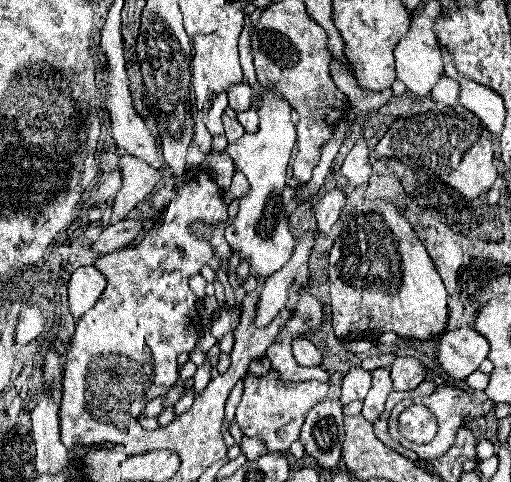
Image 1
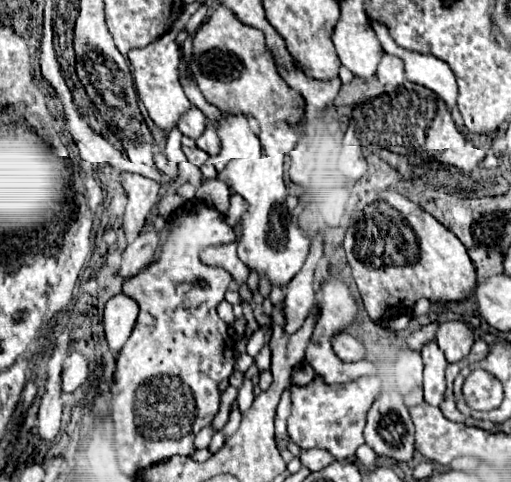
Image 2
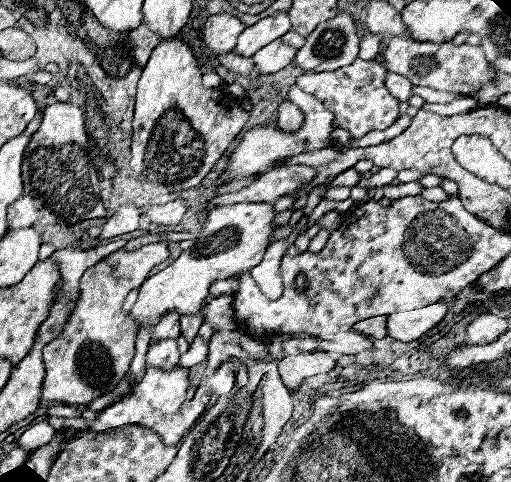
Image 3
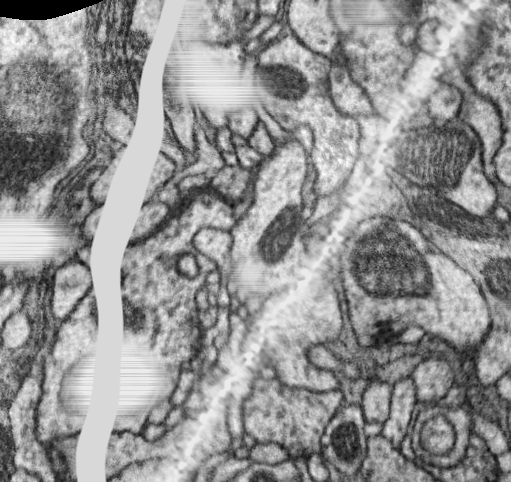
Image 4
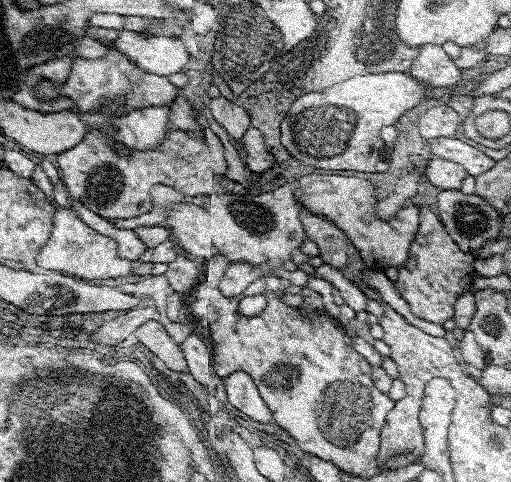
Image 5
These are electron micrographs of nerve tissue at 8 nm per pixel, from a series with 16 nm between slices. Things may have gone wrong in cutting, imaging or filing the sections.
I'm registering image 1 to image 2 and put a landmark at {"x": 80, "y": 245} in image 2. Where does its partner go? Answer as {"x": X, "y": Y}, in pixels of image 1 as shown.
{"x": 62, "y": 214}

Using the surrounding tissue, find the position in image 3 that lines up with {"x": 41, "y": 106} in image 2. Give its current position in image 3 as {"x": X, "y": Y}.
{"x": 271, "y": 479}

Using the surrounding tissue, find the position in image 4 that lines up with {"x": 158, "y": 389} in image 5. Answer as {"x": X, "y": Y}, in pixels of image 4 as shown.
{"x": 63, "y": 181}

